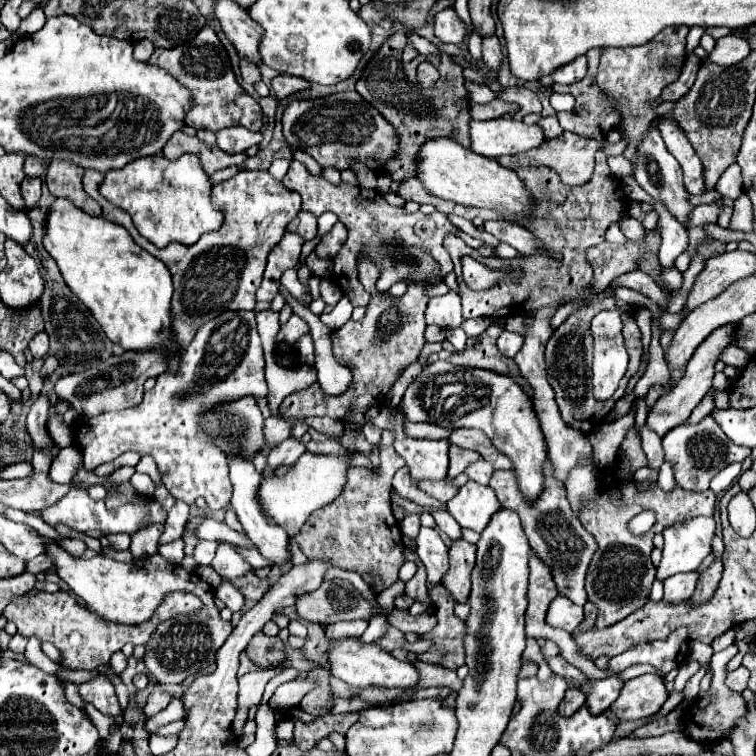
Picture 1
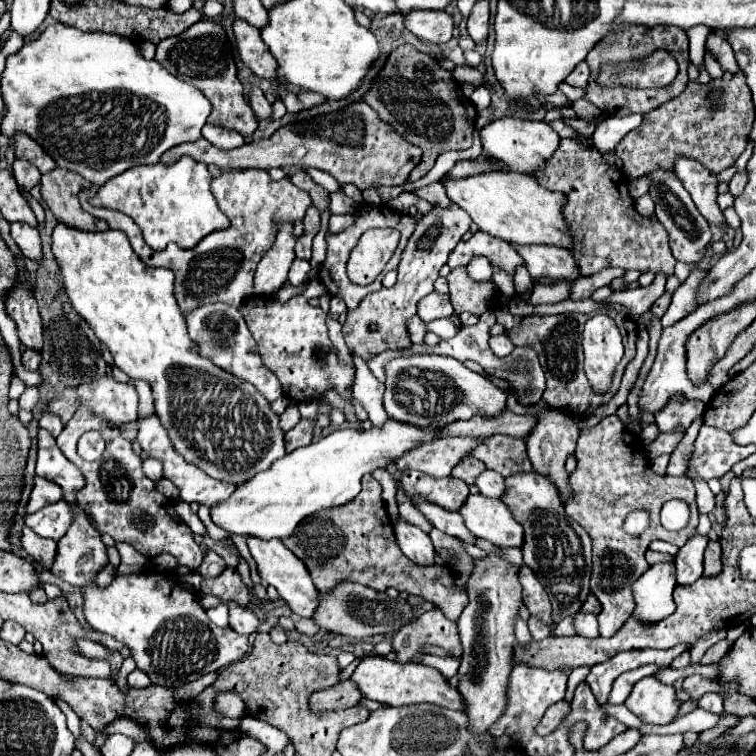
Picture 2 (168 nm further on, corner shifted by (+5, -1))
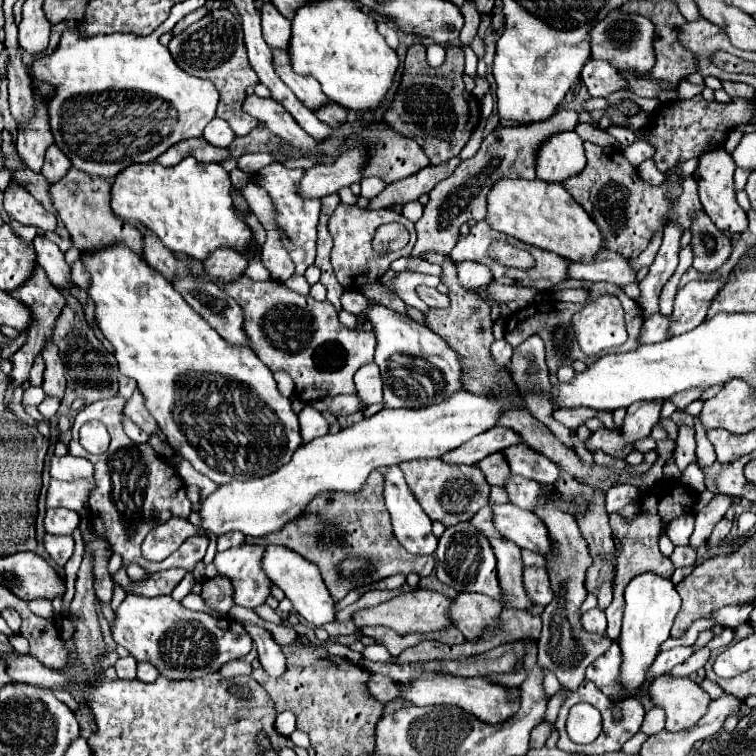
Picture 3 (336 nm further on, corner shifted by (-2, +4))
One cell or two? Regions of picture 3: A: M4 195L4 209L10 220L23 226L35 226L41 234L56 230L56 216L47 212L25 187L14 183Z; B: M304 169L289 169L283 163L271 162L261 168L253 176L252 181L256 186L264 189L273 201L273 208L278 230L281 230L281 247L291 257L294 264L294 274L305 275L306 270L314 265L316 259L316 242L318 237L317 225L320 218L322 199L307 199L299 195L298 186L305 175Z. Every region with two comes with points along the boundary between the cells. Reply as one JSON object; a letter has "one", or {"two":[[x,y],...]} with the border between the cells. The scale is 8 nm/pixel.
{"A":"one","B":"one"}

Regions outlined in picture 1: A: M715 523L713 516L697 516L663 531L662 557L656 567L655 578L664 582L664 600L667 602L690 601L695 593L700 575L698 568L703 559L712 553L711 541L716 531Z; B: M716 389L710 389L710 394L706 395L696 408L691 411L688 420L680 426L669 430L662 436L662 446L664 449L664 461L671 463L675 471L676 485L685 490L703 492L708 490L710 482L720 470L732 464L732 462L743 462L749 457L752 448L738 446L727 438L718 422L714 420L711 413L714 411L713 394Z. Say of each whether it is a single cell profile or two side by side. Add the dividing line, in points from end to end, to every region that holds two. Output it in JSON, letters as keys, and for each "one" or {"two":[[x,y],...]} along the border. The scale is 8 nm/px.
{"A":{"two":[[697,570],[675,573],[663,581]]},"B":{"two":[[710,414],[705,415],[695,424],[683,424]]}}

